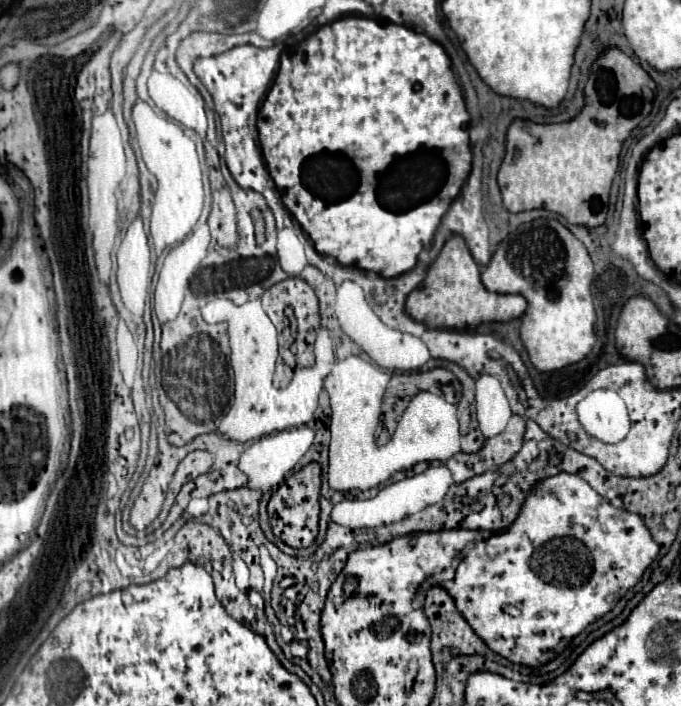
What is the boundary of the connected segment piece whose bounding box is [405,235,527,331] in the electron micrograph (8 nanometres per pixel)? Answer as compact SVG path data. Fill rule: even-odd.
M453 235L443 245L441 253L433 261L433 265L427 271L427 277L421 285L417 285L405 301L405 313L415 319L417 323L423 323L427 327L435 329L475 329L481 323L491 321L509 321L515 317L521 317L527 303L521 295L499 295L489 293L477 271L477 263L473 261L465 239L461 235Z

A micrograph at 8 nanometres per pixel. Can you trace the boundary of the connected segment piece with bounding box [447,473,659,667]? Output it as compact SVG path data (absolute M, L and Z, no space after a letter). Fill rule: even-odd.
M569 473L553 475L553 477L547 479L547 487L553 491L551 495L537 495L535 489L527 495L527 499L525 499L525 503L523 503L523 507L521 507L521 513L517 515L515 523L509 525L507 531L503 531L503 533L499 533L499 535L495 535L495 537L491 537L491 539L489 539L489 549L483 547L483 543L487 545L487 541L481 539L481 551L475 549L475 553L473 553L473 569L471 569L471 567L469 567L469 569L467 569L467 567L465 567L465 569L463 569L463 567L459 569L459 577L469 577L469 579L459 579L459 577L455 577L453 581L447 581L447 591L453 593L453 599L455 599L455 603L457 603L457 609L461 611L461 615L465 617L465 621L473 627L473 631L485 641L485 645L487 645L491 651L499 653L501 657L509 659L511 663L521 663L521 665L527 665L527 667L541 667L543 663L547 663L549 659L555 657L555 653L557 653L557 649L559 649L559 641L577 637L589 623L593 623L593 621L597 621L599 617L607 615L607 613L617 605L617 601L621 599L621 595L619 595L617 591L623 591L623 589L629 591L631 587L635 587L637 581L643 577L643 573L647 571L647 567L653 563L653 559L655 559L657 553L659 553L659 545L653 541L649 529L645 527L645 523L643 523L637 515L633 515L633 513L629 513L629 511L625 511L625 509L613 507L607 499L603 499L599 493L595 493L595 491L589 487L589 483L585 483L579 475L569 475ZM503 605L513 605L513 607L517 607L517 609L519 609L519 615L513 617L513 615L505 613L505 611L503 611Z

